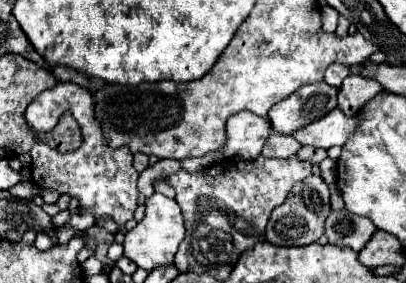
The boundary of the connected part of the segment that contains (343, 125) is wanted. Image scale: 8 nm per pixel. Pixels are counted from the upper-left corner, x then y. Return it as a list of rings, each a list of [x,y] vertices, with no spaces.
[[[338,106],[320,118],[318,122],[312,122],[310,126],[304,126],[294,134],[294,138],[300,144],[316,146],[316,148],[330,148],[334,144],[346,144],[350,140],[350,134],[354,134],[358,128],[358,114],[346,116]]]

